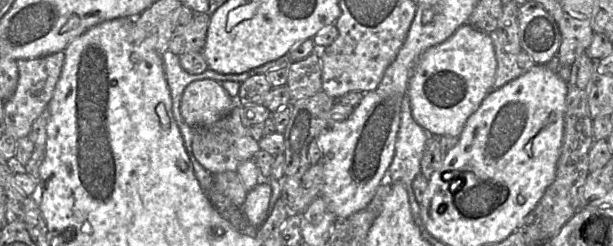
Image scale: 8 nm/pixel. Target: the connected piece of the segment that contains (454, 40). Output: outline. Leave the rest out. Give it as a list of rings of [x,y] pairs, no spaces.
[[[466,23],[446,41],[429,48],[418,60],[408,82],[414,120],[429,136],[461,134],[468,118],[494,89],[497,59],[488,33]]]

